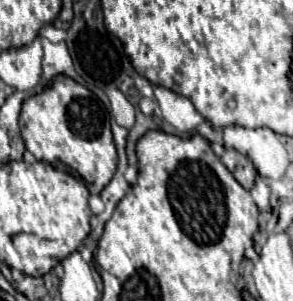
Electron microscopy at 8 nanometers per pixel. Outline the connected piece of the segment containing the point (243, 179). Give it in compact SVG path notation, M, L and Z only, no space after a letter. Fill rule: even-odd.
M228 147L220 159L244 189L250 189L254 185L256 171L254 171L254 165L250 163L250 159L246 159L246 155Z

